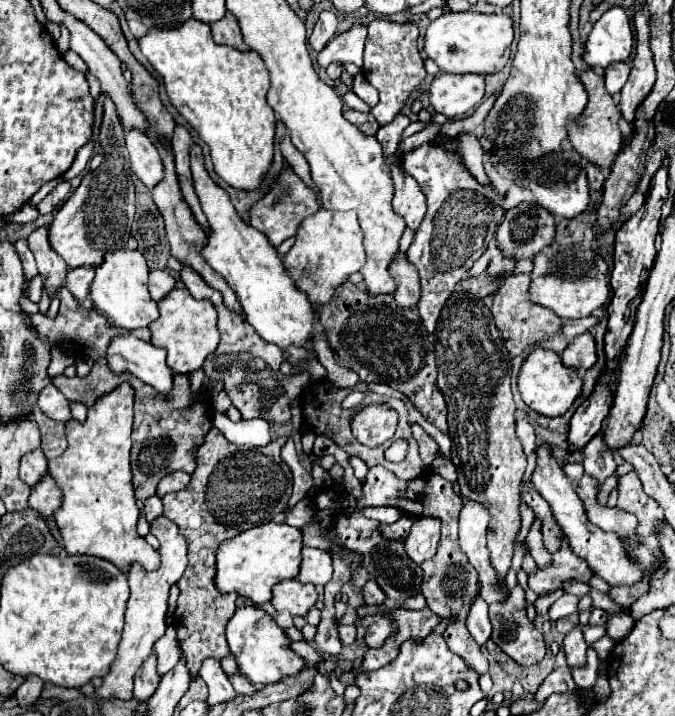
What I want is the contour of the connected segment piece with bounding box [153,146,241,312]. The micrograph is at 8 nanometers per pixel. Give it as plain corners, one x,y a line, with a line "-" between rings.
157,146
157,150
159,150
161,158
163,158
165,176
163,176
163,180
159,182
159,186
155,186
155,190
153,190
153,200
155,200
159,212
161,212
163,220
165,220
165,232
167,232
167,238
169,238
169,244
171,244
171,254
173,254
175,258
179,258
185,266
191,266
191,268
199,270
199,274
203,276
203,280
205,280
209,286
221,290
221,294
223,294
223,298
225,298
225,306
229,306
231,310
241,312
241,310
239,310
239,304
235,302
235,294
231,294
231,288
227,286
227,282
223,282
223,276
221,276
219,272
211,270
211,266
207,266
207,262
203,262
201,250
205,248
207,238
205,238
205,232
201,230
201,226
195,222
195,218
193,218
193,214
191,214
187,202
185,202
183,196
181,196
179,182
177,182
177,174
175,174
173,152
171,152
171,150
163,150
163,146

